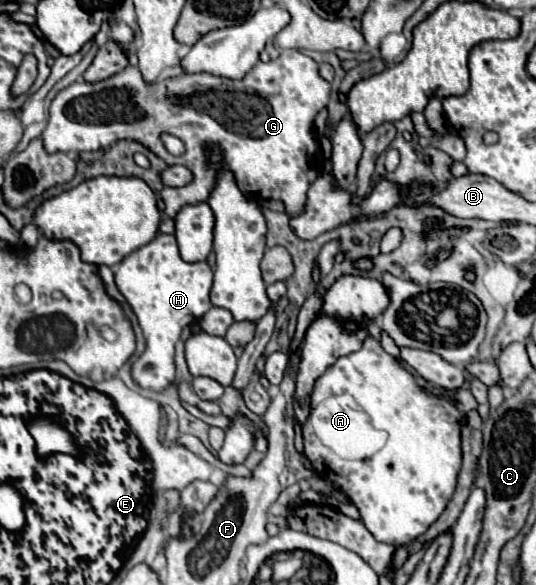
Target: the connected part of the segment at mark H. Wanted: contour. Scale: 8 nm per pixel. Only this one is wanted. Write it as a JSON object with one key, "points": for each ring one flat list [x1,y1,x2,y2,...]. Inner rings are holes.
{"points":[[157,233,153,241,135,249,117,265,115,285,135,313,147,343,143,355,131,365,131,377,141,389,165,391,175,385,175,343,183,327,199,321,209,311,211,283,213,271,207,261,183,261,175,235,165,233],[147,365,151,365,151,369,145,369]]}

